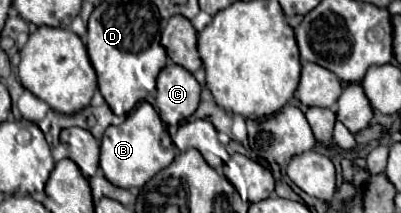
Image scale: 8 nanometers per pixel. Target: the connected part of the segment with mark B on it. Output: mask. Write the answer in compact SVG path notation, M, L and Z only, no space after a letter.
M143 101L143 103L139 103L137 109L133 109L127 115L127 119L121 125L117 125L117 127L111 125L105 131L105 135L101 139L99 165L105 173L105 177L113 185L129 189L129 187L143 187L149 179L153 179L155 173L159 173L161 169L171 165L173 157L175 157L175 145L173 145L167 129L163 127L159 113L155 111L153 105Z

